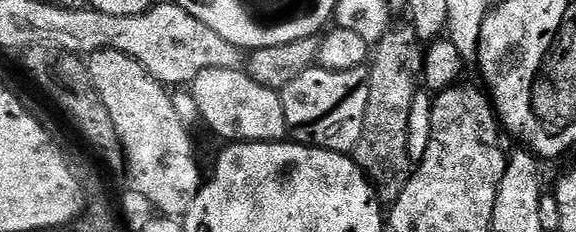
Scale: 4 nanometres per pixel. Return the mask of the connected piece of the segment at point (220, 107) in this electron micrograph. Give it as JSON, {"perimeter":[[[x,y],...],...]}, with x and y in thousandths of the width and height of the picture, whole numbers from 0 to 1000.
{"perimeter":[[[401,289],[399,297],[358,297],[344,315],[330,362],[330,397],[344,453],[352,543],[361,543],[378,595],[405,616],[484,616],[502,578],[497,539],[497,487],[490,487],[486,392],[448,366],[432,332],[429,302]]]}

